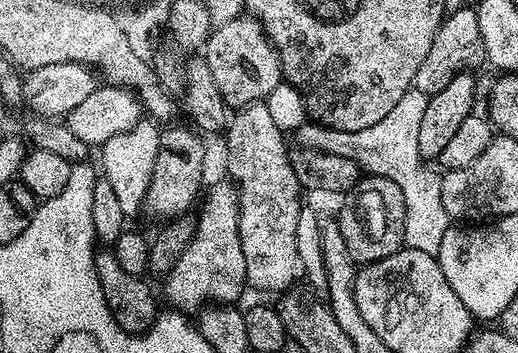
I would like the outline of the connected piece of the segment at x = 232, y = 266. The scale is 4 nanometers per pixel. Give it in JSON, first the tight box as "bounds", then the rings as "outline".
{"bounds":[163,181,248,312],"outline":[[[223,181],[207,187],[199,207],[196,235],[163,279],[167,305],[181,312],[196,312],[209,304],[236,304],[248,286],[246,256],[242,256],[242,240],[238,236],[240,196],[231,181]]]}

